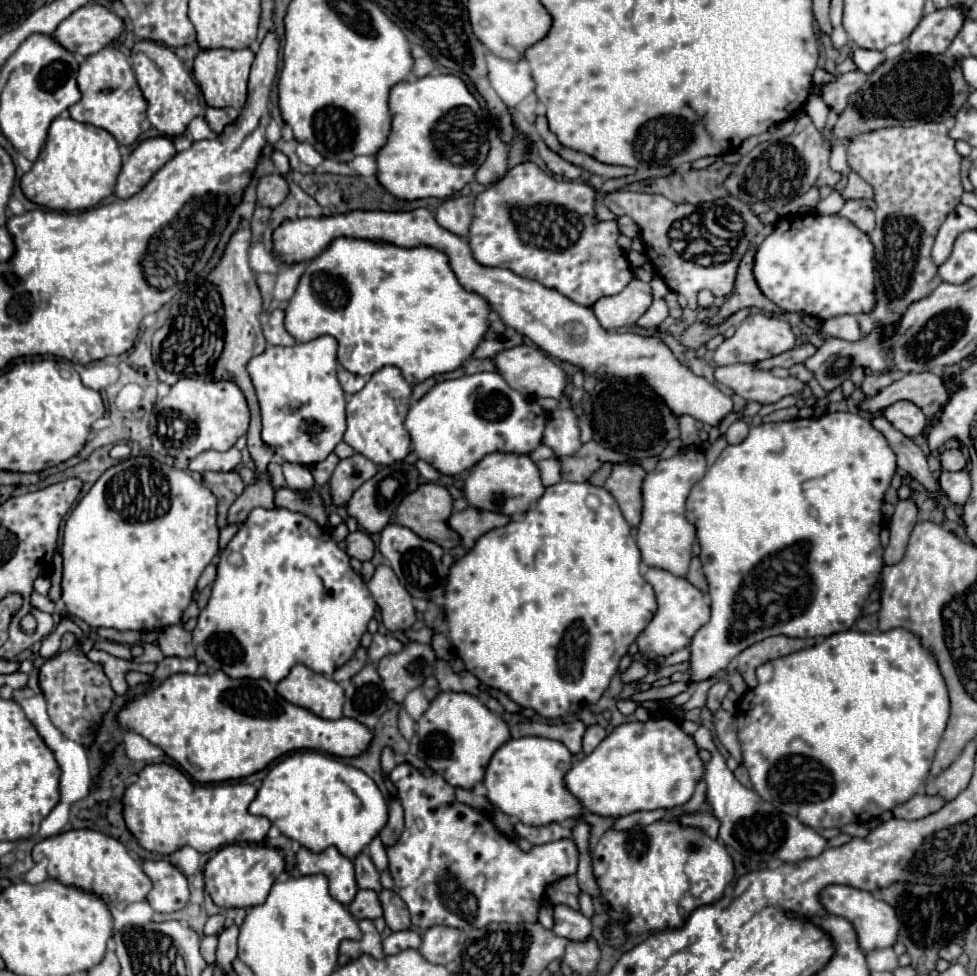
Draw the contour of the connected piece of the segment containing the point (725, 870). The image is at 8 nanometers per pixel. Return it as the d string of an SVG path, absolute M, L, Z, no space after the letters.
M700 781L694 797L684 807L678 807L678 813L628 831L608 829L594 847L592 867L602 897L616 911L630 915L624 925L604 927L604 937L610 945L620 945L628 935L640 935L644 931L680 929L696 907L718 901L726 885L734 879L734 863L722 843L710 839L700 829L680 827L672 821L680 813L696 811L704 803L704 793L706 783Z

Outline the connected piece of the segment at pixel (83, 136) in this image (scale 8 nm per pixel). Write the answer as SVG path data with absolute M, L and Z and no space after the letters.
M58 117L48 129L46 145L34 161L34 167L20 179L20 187L30 201L42 207L56 211L82 211L112 195L120 167L122 159L118 143L106 129L78 123L70 117Z

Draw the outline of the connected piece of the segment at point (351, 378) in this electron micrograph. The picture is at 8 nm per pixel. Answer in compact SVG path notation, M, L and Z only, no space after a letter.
M342 367L338 371L338 379L340 379L340 385L342 385L342 389L346 393L356 393L356 391L360 391L366 385L366 377L354 375L354 373L350 373L350 371L342 369Z

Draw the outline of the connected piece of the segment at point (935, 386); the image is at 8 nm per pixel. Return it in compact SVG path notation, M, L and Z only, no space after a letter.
M928 371L926 373L906 373L902 375L902 379L882 389L876 397L870 397L868 401L864 401L862 409L870 413L878 413L884 407L900 399L908 399L916 403L926 413L928 419L934 419L936 413L948 401L948 387L944 385L944 381L938 375L928 373Z

